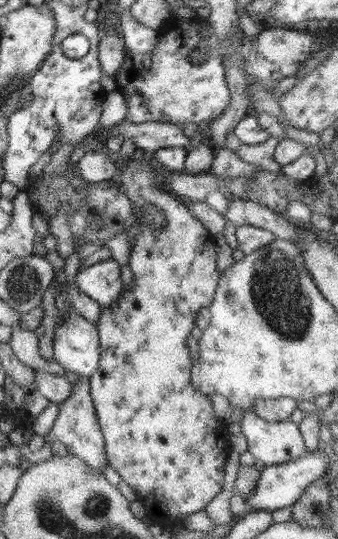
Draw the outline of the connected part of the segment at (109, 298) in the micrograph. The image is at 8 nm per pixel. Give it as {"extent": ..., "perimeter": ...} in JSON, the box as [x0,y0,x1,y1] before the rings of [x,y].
{"extent":[75,259,124,307],"perimeter":[[[113,259],[95,263],[77,272],[75,285],[99,305],[109,307],[124,288],[120,268]]]}

